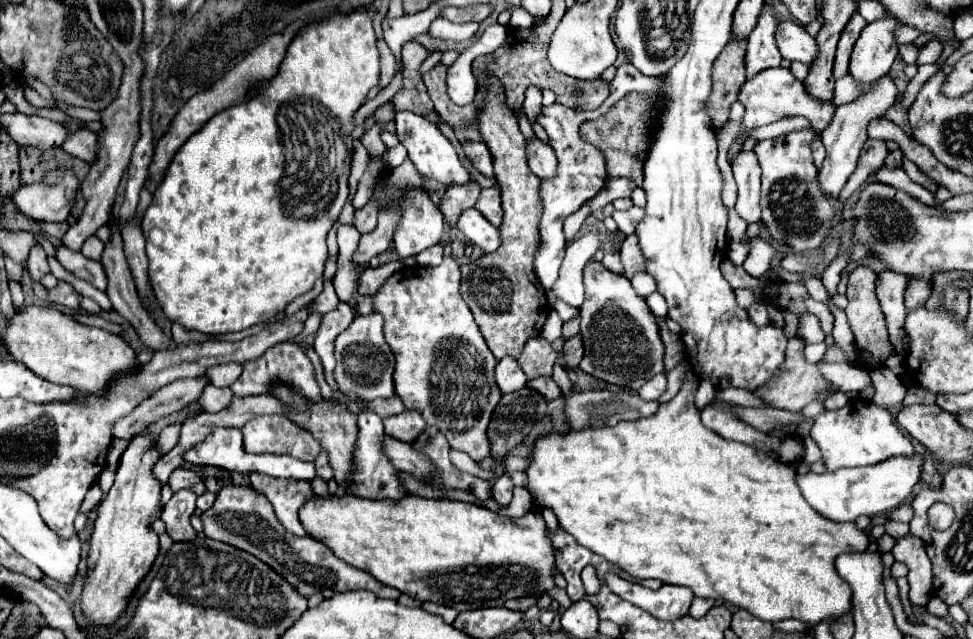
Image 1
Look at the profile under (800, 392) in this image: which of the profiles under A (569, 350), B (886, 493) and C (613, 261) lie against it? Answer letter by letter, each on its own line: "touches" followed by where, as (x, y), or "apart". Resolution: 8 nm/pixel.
A: apart
B: apart
C: apart

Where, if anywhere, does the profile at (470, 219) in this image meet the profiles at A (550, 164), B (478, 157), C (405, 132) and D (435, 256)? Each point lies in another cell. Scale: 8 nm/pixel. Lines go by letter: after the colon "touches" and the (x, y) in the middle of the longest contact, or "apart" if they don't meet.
A: apart
B: apart
C: apart
D: apart

